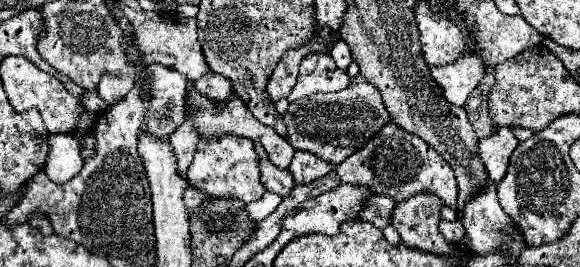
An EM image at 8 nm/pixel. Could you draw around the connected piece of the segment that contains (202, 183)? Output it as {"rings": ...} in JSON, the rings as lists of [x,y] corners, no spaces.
{"rings":[[[222,135],[218,141],[198,143],[198,153],[190,163],[186,177],[192,187],[204,191],[210,197],[232,195],[238,197],[240,201],[252,203],[258,201],[266,191],[264,185],[260,183],[260,169],[254,143],[246,137],[236,137],[236,135]]]}

